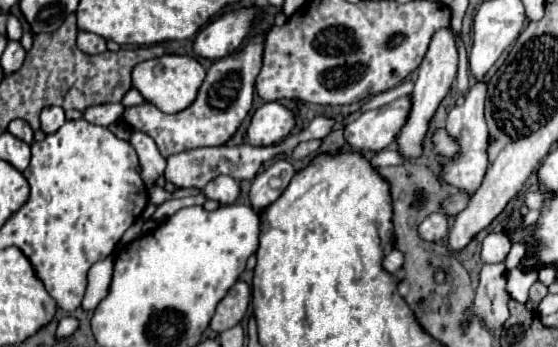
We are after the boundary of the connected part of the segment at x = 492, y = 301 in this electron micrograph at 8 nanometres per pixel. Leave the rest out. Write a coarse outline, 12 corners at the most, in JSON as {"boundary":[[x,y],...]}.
{"boundary":[[505,262],[485,264],[473,312],[487,328],[509,318]]}

